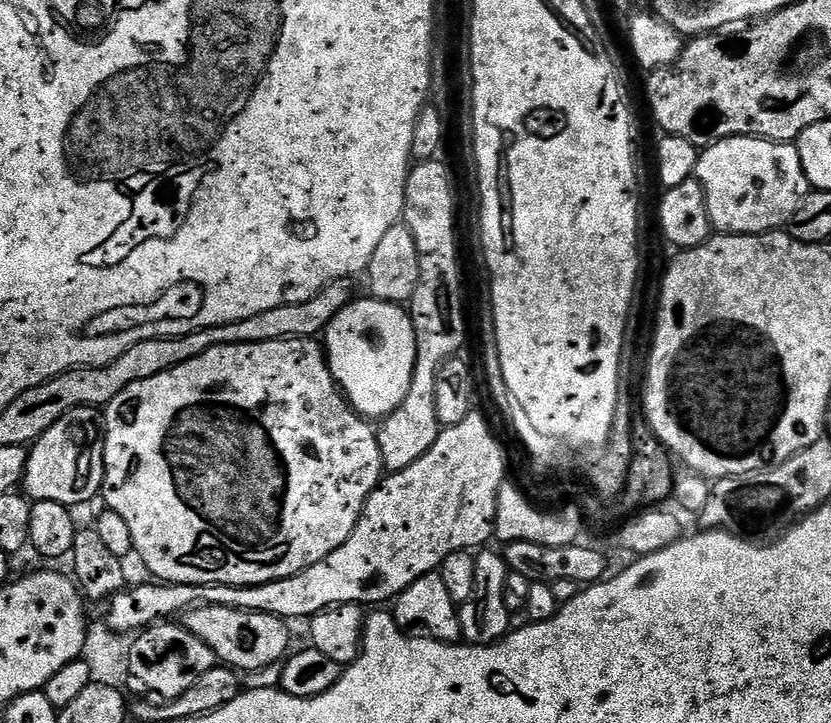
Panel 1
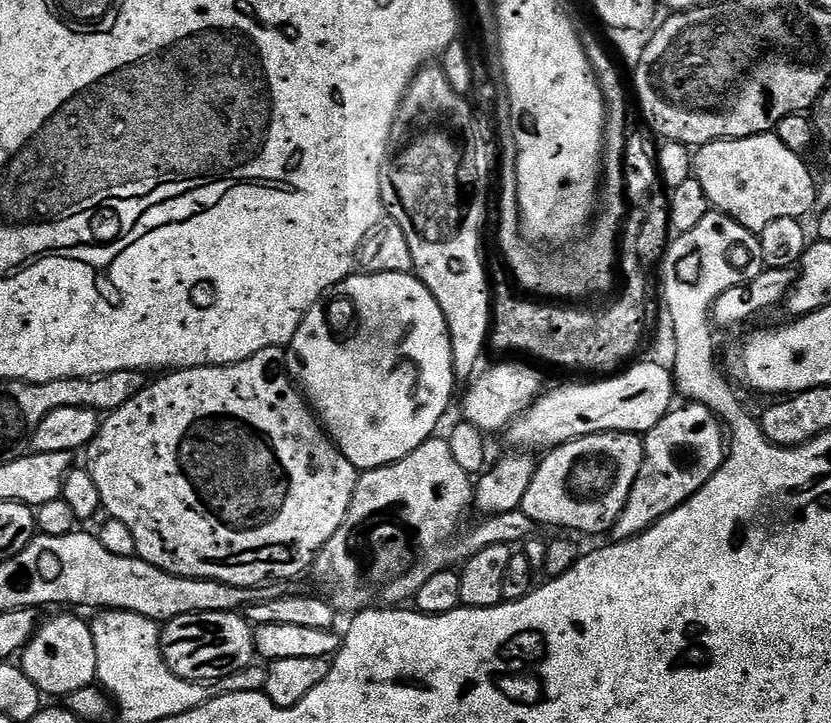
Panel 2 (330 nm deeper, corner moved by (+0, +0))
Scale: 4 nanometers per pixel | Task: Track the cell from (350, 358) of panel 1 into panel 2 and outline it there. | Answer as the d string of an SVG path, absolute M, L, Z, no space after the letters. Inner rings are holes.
M406 272L349 276L344 283L329 292L323 300L319 300L306 314L306 318L302 318L302 326L298 326L298 330L294 334L290 351L286 356L286 363L293 381L306 397L324 431L328 433L332 443L339 448L341 454L357 470L381 468L387 464L398 462L402 458L406 458L406 454L418 450L418 446L422 446L422 442L433 439L437 435L436 427L439 426L440 419L447 414L448 407L452 404L452 395L455 394L456 387L458 387L452 365L452 343L446 318L442 314L438 302L434 302L434 294L430 294L430 290L426 290L426 286L416 275Z

